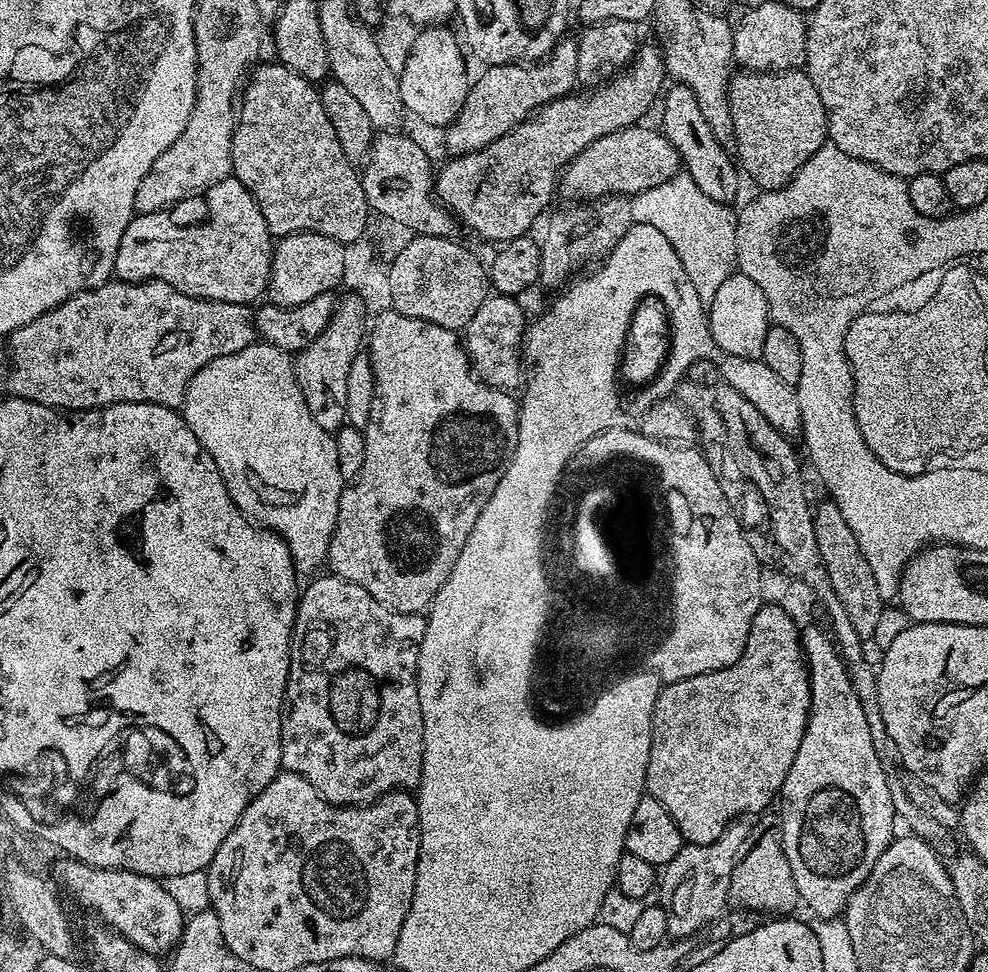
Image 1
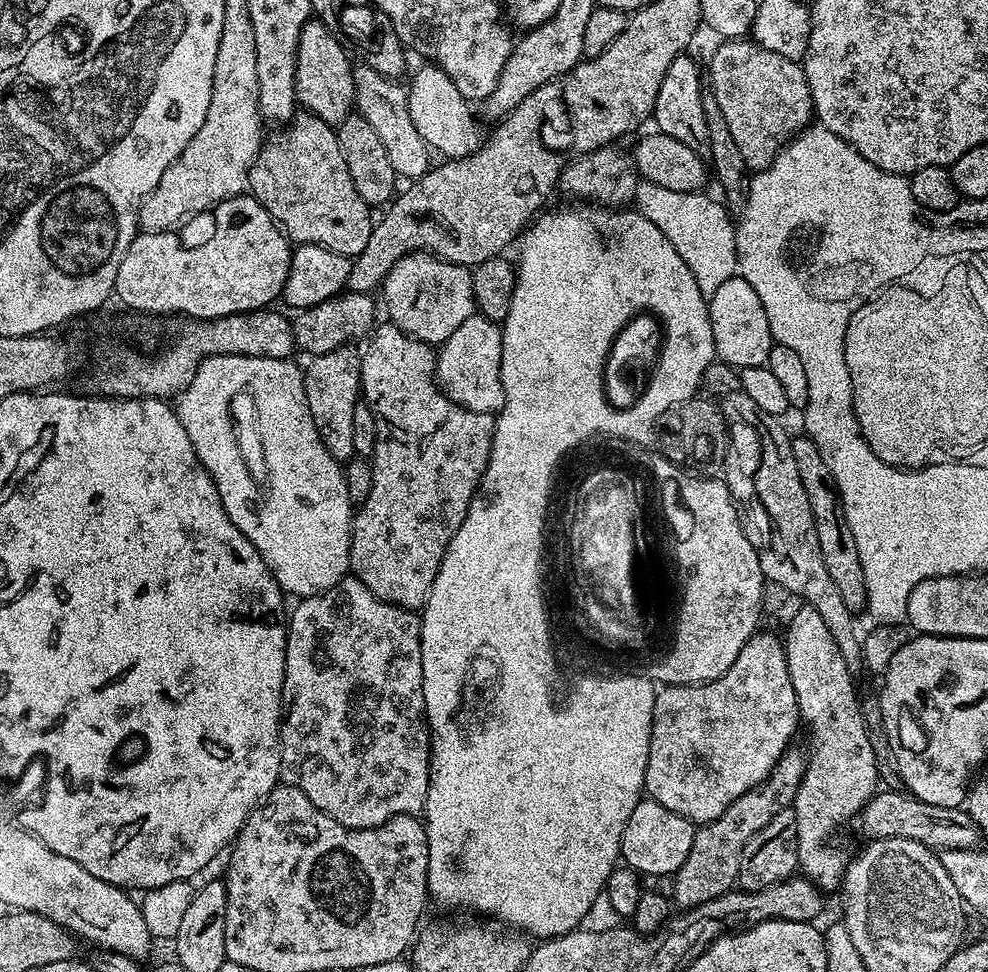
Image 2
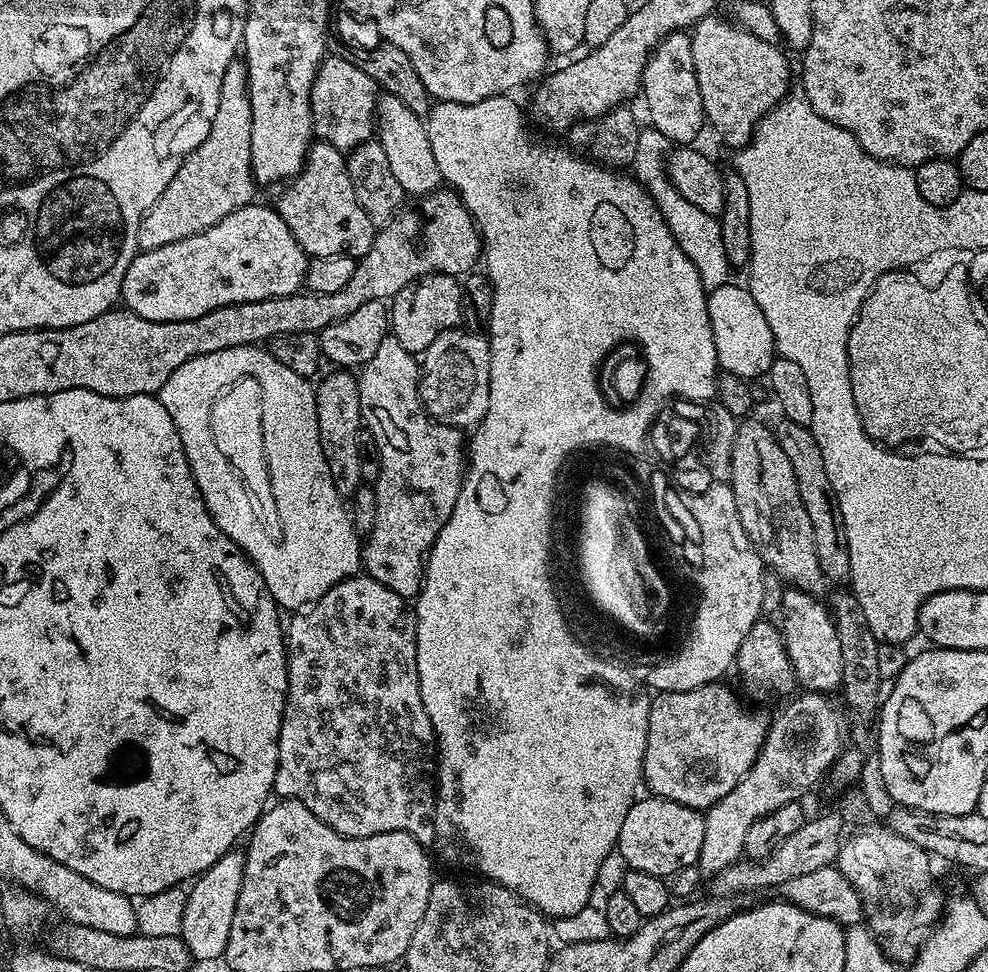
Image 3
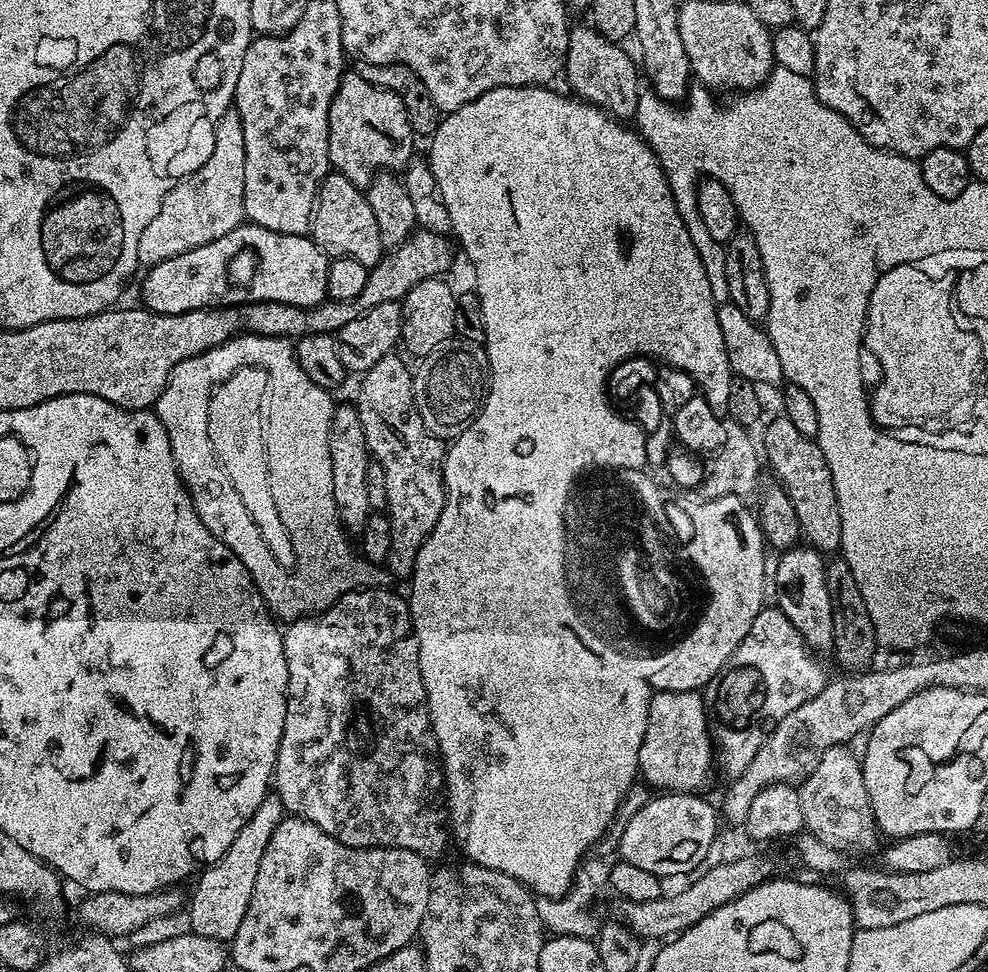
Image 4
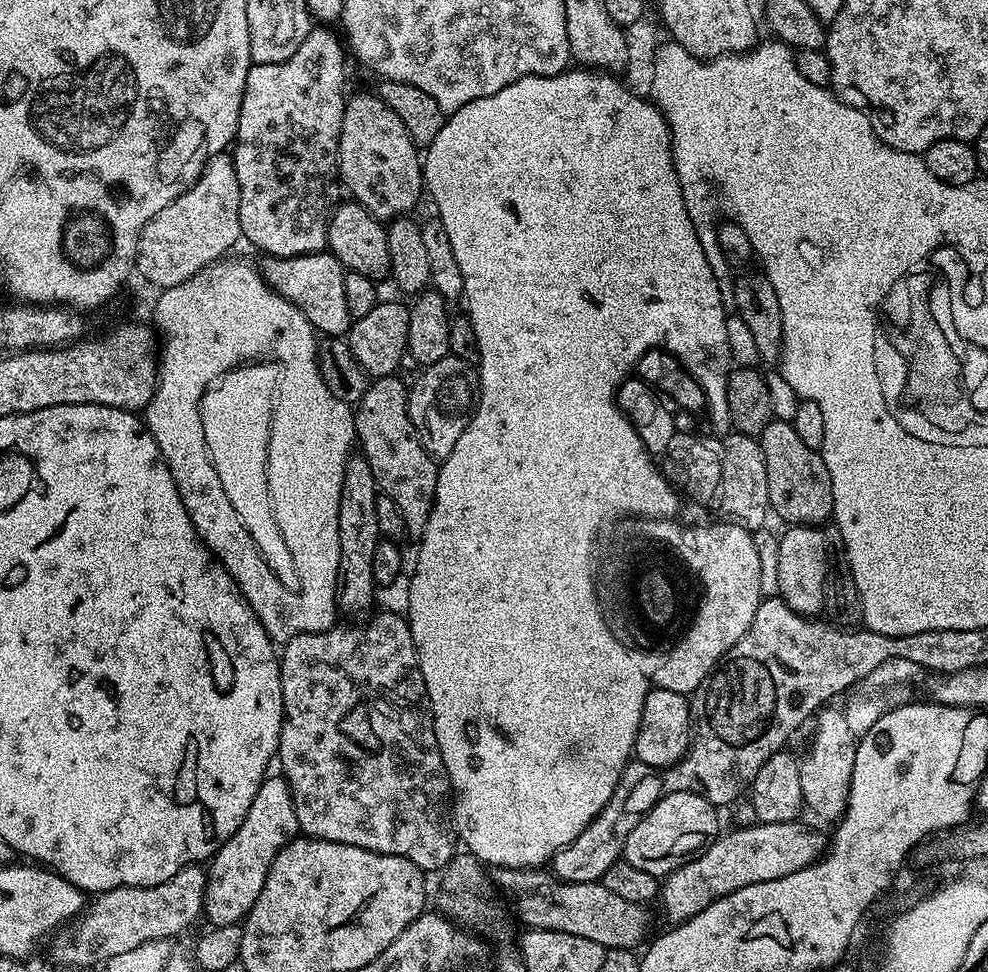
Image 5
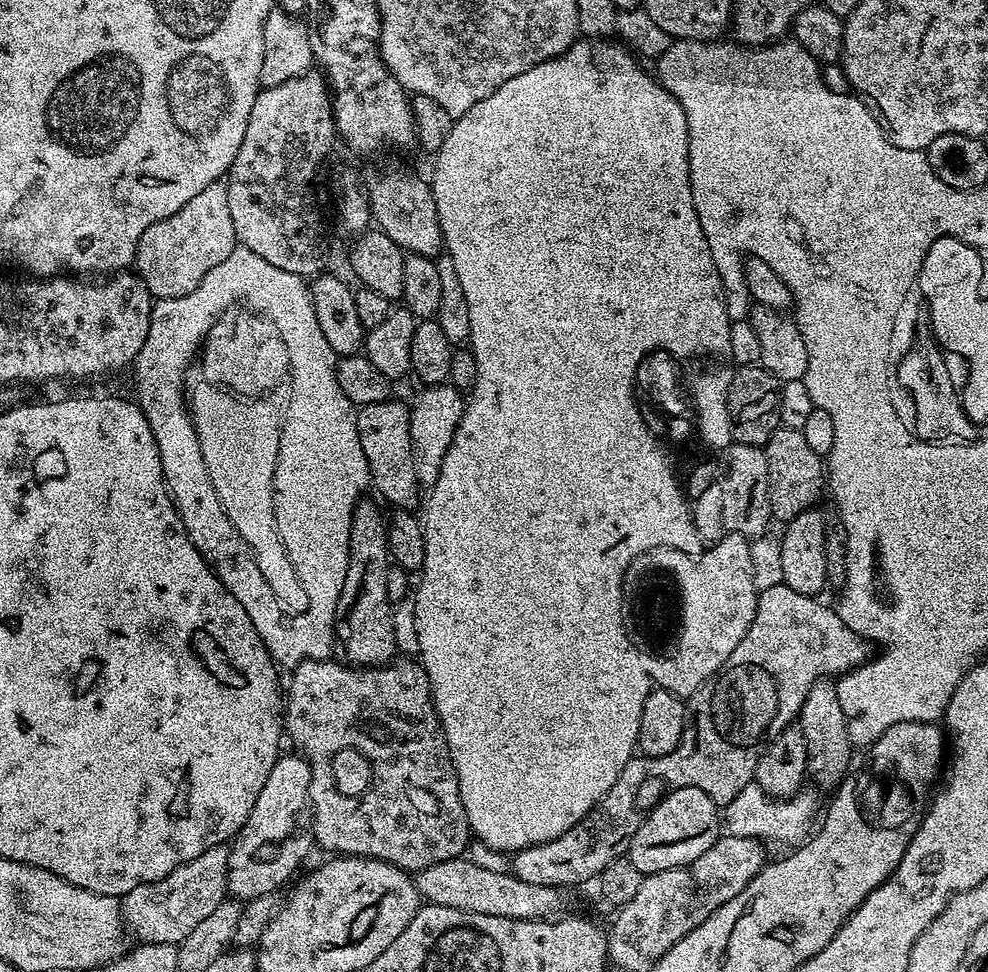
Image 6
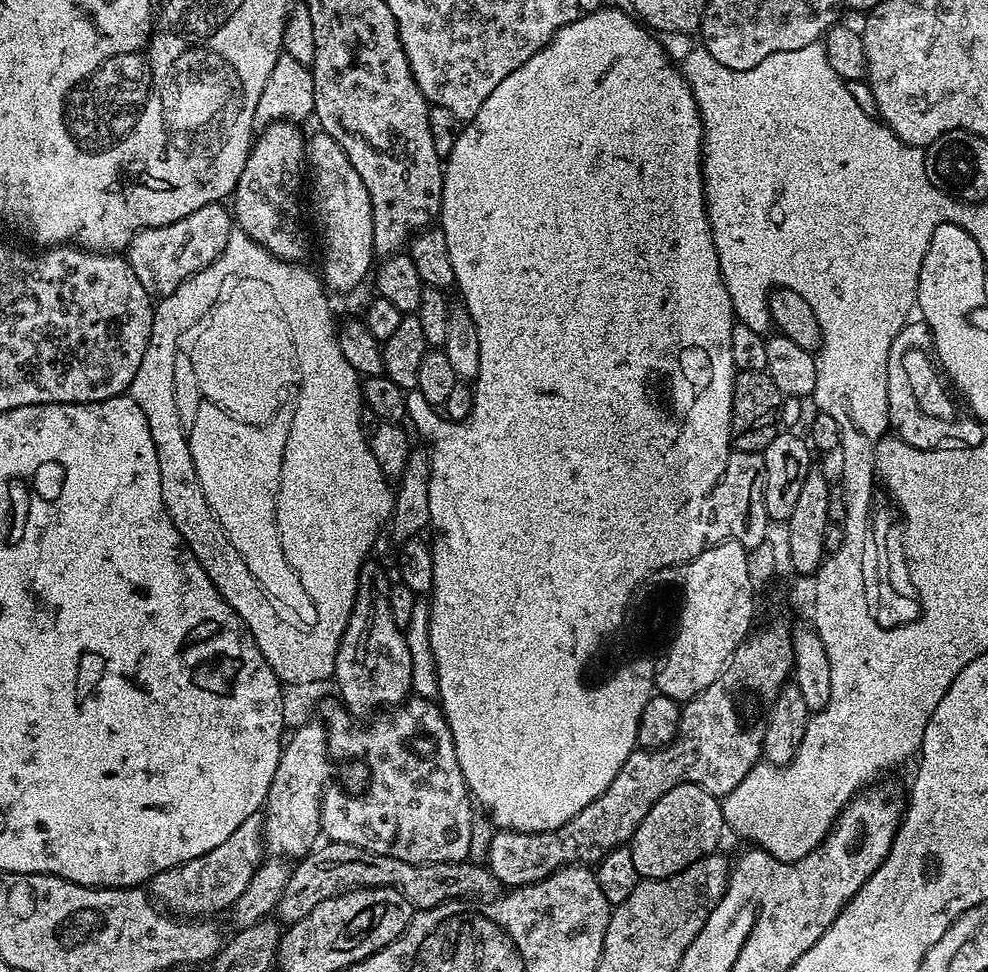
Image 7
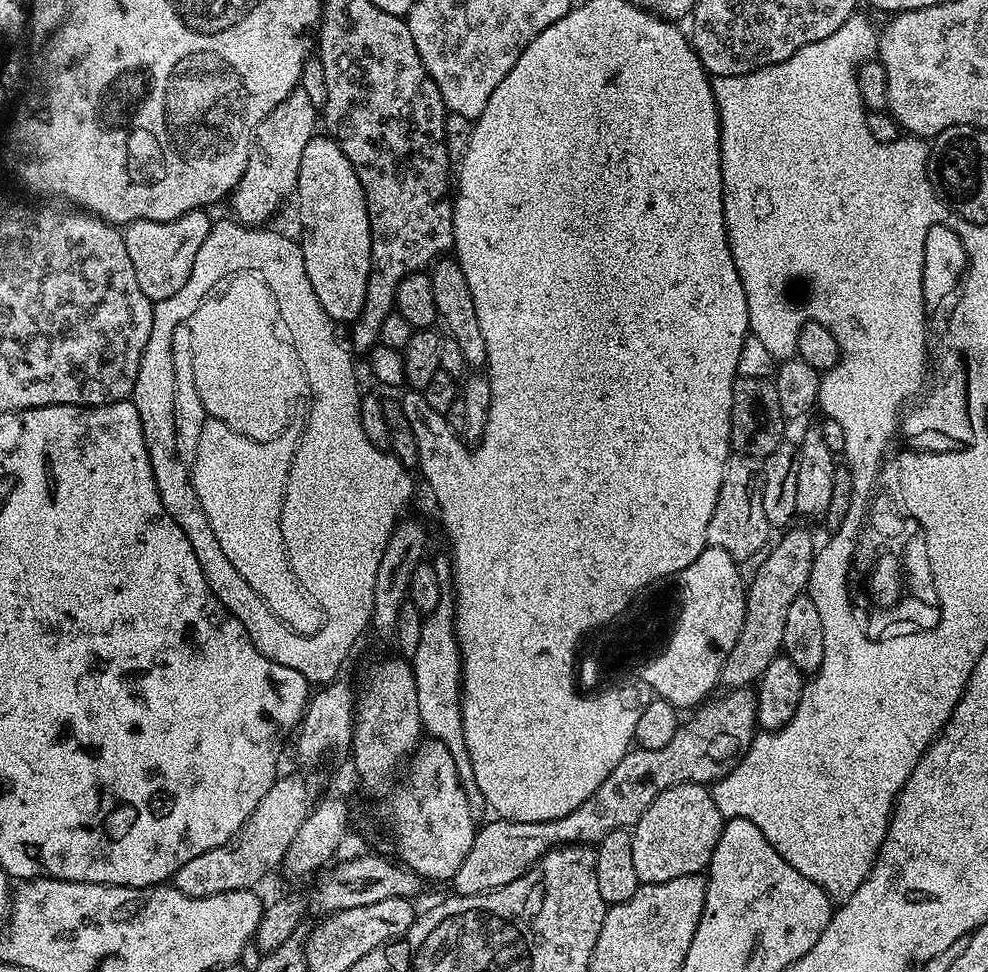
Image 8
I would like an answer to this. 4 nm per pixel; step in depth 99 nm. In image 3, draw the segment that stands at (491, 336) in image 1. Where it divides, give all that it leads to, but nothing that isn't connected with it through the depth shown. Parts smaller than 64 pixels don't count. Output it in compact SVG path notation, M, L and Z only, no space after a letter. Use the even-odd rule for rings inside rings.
M457 326L449 332L438 334L434 342L422 353L420 366L420 400L429 416L461 430L471 429L479 424L490 406L490 346L487 335L476 330L465 330Z

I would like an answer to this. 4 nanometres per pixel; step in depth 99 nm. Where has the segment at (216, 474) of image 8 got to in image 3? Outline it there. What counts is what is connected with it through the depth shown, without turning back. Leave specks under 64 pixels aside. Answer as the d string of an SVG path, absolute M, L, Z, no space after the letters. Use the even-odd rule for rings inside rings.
M251 378L236 380L220 396L217 396L210 414L210 426L212 427L212 437L218 446L218 450L222 450L226 462L240 477L240 483L243 484L248 495L250 510L254 510L254 518L258 518L258 522L266 535L279 538L283 536L284 531L280 521L278 502L274 502L274 489L268 473L263 437L260 435L259 415L255 411L251 411L248 416L242 417L241 420L238 418L238 411L242 408L242 404L238 400L251 402L259 390L260 384L257 380Z

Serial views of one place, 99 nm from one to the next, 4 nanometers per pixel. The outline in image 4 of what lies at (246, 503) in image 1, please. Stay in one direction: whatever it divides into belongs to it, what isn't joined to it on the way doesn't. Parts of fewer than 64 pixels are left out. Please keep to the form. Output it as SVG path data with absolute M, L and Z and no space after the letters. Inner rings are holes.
M241 334L237 339L240 344L228 340L218 346L220 352L202 353L204 360L194 356L186 358L188 364L178 362L154 411L170 438L176 472L192 499L198 518L202 518L202 526L206 526L218 542L234 550L273 616L291 622L301 616L324 612L338 598L359 589L362 584L356 573L357 553L353 545L352 548L348 545L349 537L334 506L334 477L330 474L328 445L333 393L310 382L310 378L302 378L304 371L294 366L295 360L290 360L294 350L280 352L281 337L259 336L256 340L246 340ZM276 362L284 366L284 386L278 390L278 386L274 386L276 382L266 382L266 396L272 403L272 473L268 477L276 480L274 502L280 500L278 514L282 514L282 522L296 551L296 563L289 572L273 558L266 542L262 542L258 526L254 526L254 518L250 518L250 510L242 506L238 490L234 490L230 478L220 468L208 440L208 403L213 392L240 368L255 368L266 378L274 378L272 364Z

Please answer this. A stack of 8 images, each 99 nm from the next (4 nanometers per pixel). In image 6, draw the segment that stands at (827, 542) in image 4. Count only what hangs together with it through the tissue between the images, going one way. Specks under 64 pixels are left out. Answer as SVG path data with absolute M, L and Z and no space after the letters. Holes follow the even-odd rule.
M776 428L763 449L768 467L768 507L773 517L777 516L781 522L790 521L807 508L813 507L820 495L825 495L825 461L818 454L814 454L814 450L810 450L803 431Z

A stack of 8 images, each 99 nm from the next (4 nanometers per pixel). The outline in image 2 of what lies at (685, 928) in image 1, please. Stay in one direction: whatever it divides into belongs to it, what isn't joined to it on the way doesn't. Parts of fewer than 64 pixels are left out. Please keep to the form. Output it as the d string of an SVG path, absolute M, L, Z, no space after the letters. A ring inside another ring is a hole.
M796 746L789 747L784 757L774 766L774 770L754 791L742 794L742 798L730 802L724 813L709 824L697 827L694 846L690 846L686 862L682 862L671 881L671 899L677 905L680 903L681 909L696 908L702 902L710 902L737 887L746 842L750 842L750 838L754 838L754 834L758 834L758 830L762 830L762 826L766 826L766 822L770 822L770 818L774 818L778 810L786 810L796 801L798 786L804 777L805 763L805 753L799 752Z

